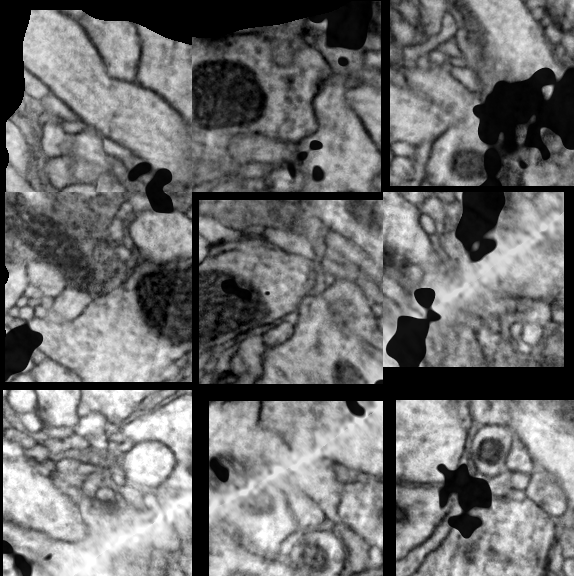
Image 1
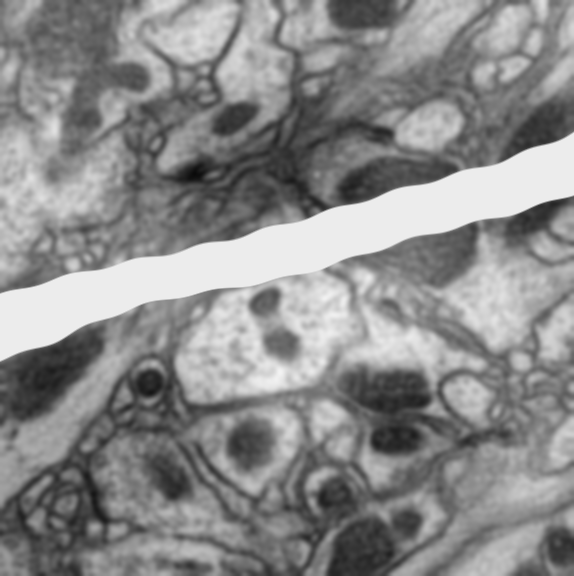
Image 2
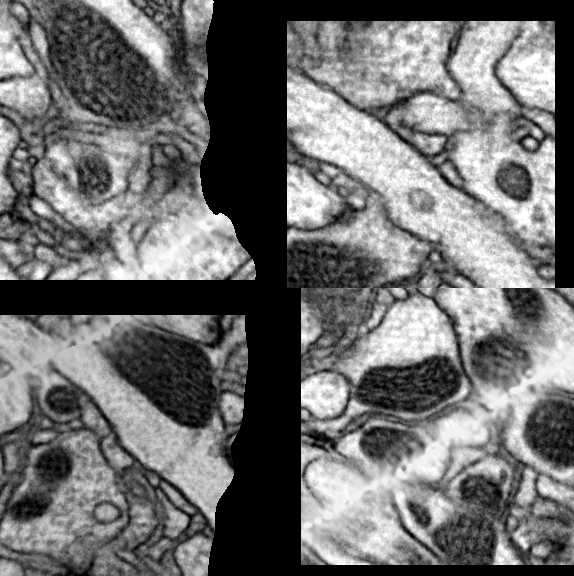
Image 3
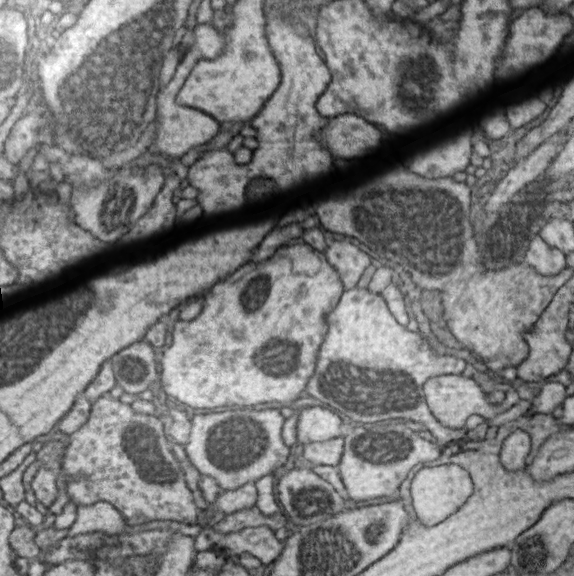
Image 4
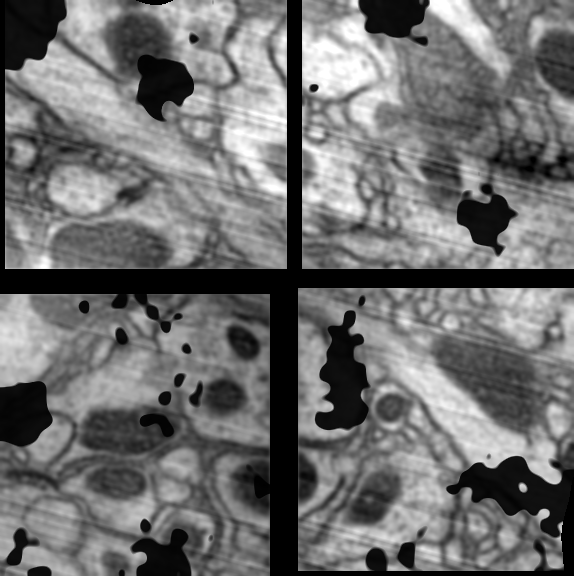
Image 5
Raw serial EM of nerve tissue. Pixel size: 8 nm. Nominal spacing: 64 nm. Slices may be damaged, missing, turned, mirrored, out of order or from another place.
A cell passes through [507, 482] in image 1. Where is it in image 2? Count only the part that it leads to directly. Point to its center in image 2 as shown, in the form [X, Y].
[148, 420]

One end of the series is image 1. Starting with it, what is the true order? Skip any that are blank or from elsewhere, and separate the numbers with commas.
1, 2, 5, 4, 3

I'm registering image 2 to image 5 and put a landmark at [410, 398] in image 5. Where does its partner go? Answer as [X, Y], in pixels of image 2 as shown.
[129, 379]

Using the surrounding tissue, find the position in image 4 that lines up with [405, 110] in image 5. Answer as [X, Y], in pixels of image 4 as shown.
[154, 127]

